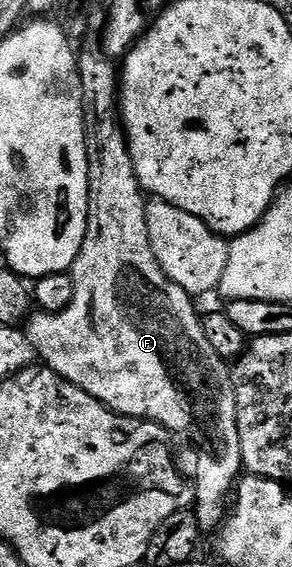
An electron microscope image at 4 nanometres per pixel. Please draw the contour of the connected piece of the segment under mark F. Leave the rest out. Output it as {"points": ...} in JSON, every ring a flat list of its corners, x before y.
{"points":[[103,51,79,53,80,77,82,78,82,110,84,111,84,137,86,138,86,158,88,159,88,225,82,242,80,259,74,265,74,298,70,298,70,306,66,306,60,312,37,311,29,315,26,321,28,341,34,346,37,357,53,372,57,372,63,380,68,380,74,386,81,388,86,394,90,394,99,404,105,404,121,416,133,416,135,420,151,420,153,424,160,424,169,432,185,436,193,440,200,448,205,448,216,459,216,472,200,472,194,479,194,511,201,529,213,530,221,527,226,516,226,505,233,495,234,489,242,475,244,463,242,462,242,446,238,438,238,414,236,413,236,399,232,389,232,374,229,365,214,354,210,342,206,342,204,325,201,313,196,313,193,297,189,296,182,286,178,286,158,266,158,258,154,258,154,250,150,246,150,238,146,230,146,203,145,193,140,187,134,162,128,153,128,138,124,134,121,117,118,115,118,68,113,61,104,55]]}

